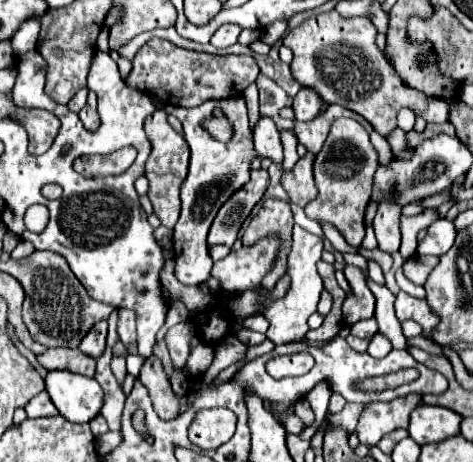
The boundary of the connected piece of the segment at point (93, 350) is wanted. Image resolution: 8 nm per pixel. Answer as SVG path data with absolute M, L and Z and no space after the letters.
M100 321L92 327L92 331L88 331L88 335L82 339L80 343L80 351L84 351L86 355L92 355L94 359L98 359L104 349L106 349L106 321Z

